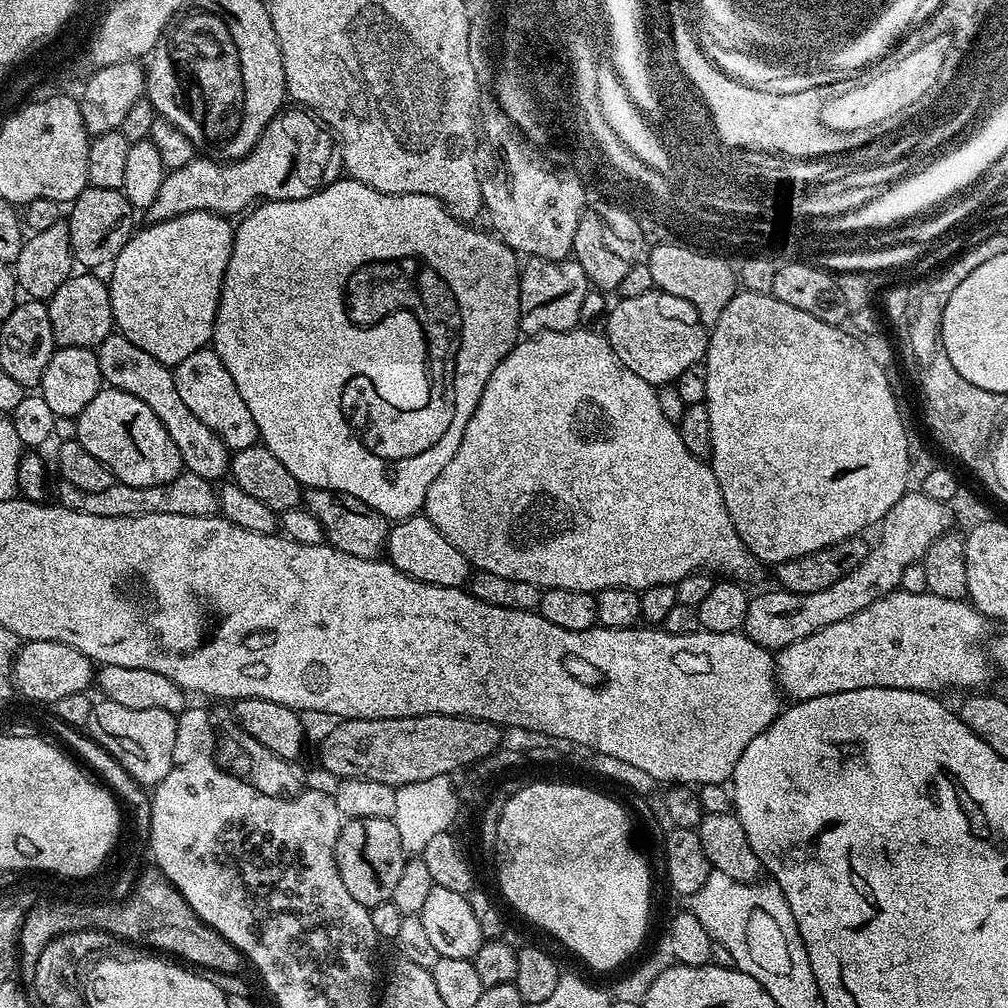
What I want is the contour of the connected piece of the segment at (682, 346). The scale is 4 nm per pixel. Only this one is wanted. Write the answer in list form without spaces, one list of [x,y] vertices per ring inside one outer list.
[[[653,290],[617,301],[613,308],[611,305],[606,316],[608,344],[620,359],[620,364],[634,370],[634,374],[647,384],[673,383],[682,370],[690,370],[690,366],[701,363],[708,355],[709,329],[698,318],[698,310],[694,310],[686,298]]]

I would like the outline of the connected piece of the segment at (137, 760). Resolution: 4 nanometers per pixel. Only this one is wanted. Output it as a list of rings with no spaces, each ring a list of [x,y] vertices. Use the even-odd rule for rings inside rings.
[[[97,699],[86,732],[143,786],[155,786],[170,774],[174,762],[176,716],[166,710],[129,710],[118,702]]]

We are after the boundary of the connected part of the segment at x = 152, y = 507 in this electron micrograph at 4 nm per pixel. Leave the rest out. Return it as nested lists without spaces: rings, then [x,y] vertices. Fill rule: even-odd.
[[[184,470],[178,478],[162,486],[126,486],[114,482],[106,490],[78,490],[73,484],[61,483],[59,503],[82,514],[98,514],[102,518],[126,518],[146,514],[182,514],[183,516],[214,516],[218,512],[218,492],[213,481],[198,478],[198,474]]]

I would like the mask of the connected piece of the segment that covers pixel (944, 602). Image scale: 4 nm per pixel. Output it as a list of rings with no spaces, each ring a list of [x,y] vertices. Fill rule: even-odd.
[[[892,591],[866,609],[858,610],[853,617],[826,626],[777,651],[774,656],[776,682],[779,691],[785,697],[792,696],[788,698],[793,701],[822,698],[863,688],[913,688],[916,692],[929,694],[939,693],[939,688],[980,690],[990,680],[989,653],[979,648],[988,627],[989,621],[967,599],[938,598],[930,591],[922,594]]]

